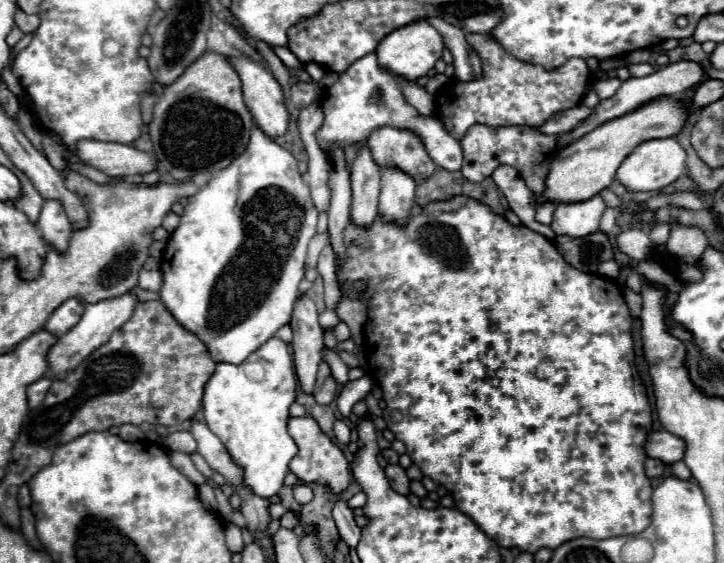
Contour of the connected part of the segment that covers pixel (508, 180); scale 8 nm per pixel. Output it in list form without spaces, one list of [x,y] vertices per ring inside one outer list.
[[[499,166],[493,172],[491,178],[499,186],[499,190],[505,194],[505,198],[509,202],[509,208],[521,218],[521,222],[527,228],[531,228],[531,230],[547,236],[549,240],[555,238],[555,232],[549,226],[539,224],[535,220],[535,212],[537,212],[537,206],[539,206],[537,196],[525,186],[523,178],[519,176],[519,172],[515,168],[511,168],[511,166]]]

